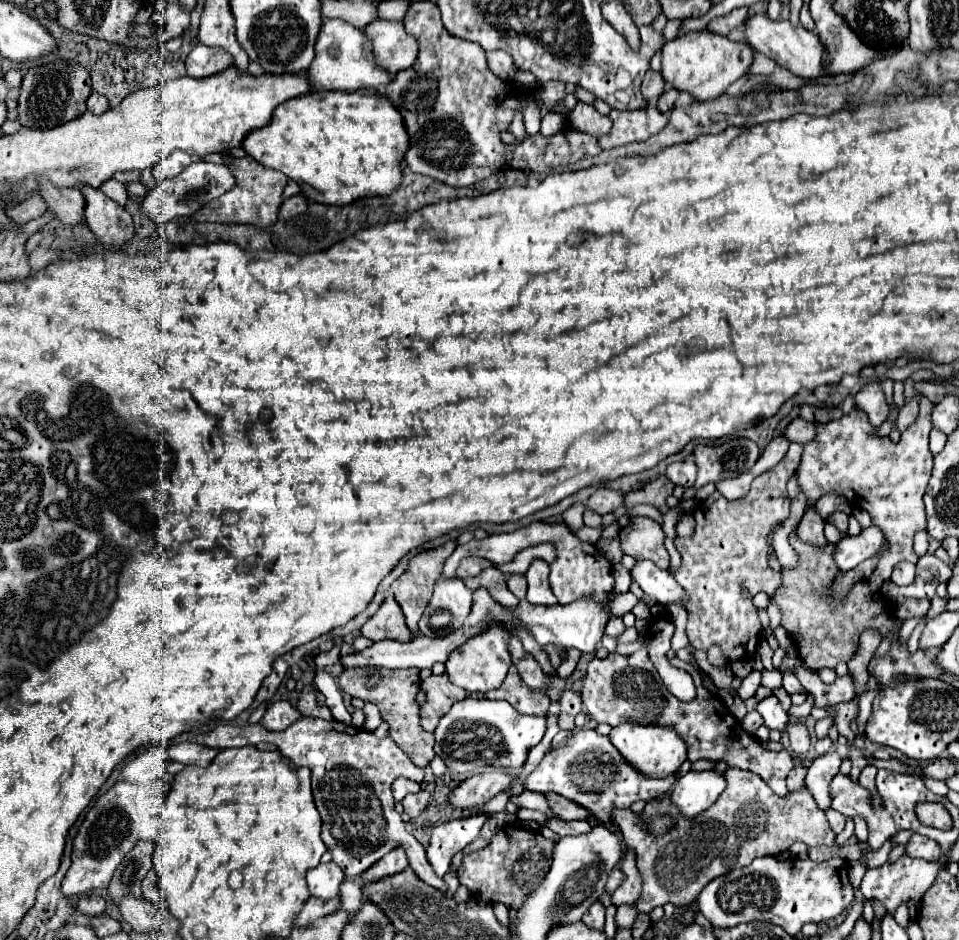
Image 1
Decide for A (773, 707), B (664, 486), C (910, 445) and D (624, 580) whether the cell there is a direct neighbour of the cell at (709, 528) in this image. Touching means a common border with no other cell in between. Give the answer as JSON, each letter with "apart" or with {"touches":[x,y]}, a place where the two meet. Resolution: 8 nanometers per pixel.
{"A":"apart","B":"apart","C":{"touches":[800,459]},"D":"apart"}

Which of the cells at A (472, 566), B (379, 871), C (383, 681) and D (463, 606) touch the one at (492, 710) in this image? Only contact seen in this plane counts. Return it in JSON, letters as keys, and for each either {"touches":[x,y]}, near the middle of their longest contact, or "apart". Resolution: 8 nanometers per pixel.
{"A":"apart","B":"apart","C":{"touches":[433,744]},"D":"apart"}

